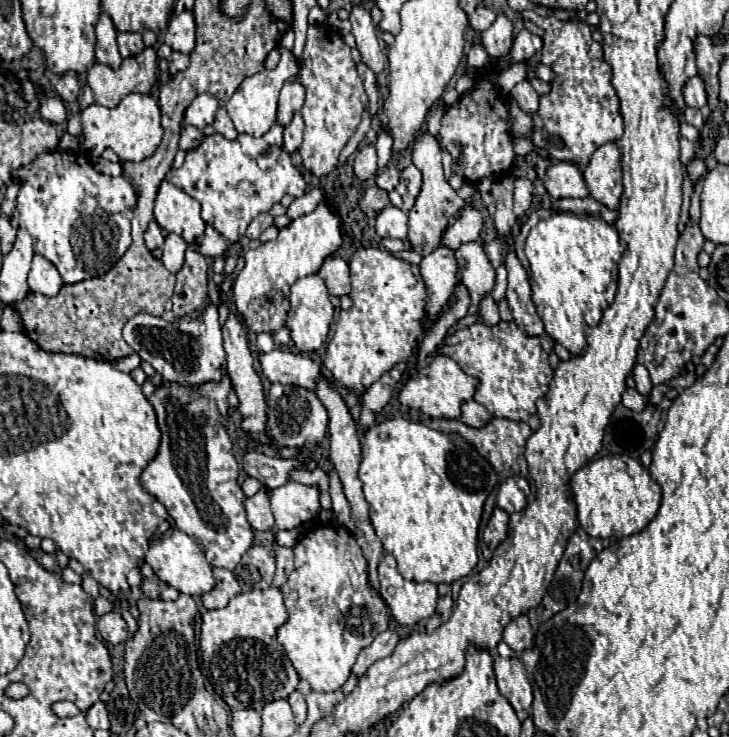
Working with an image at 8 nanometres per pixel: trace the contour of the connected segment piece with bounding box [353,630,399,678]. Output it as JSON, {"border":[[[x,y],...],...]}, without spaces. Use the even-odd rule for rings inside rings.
{"border":[[[385,630],[385,632],[381,632],[381,634],[377,634],[375,640],[373,640],[373,644],[367,646],[365,650],[361,650],[361,654],[357,656],[357,662],[355,662],[355,666],[353,666],[353,674],[355,674],[357,678],[361,678],[373,662],[389,656],[389,654],[393,652],[393,648],[397,646],[397,642],[399,642],[397,632]]]}

